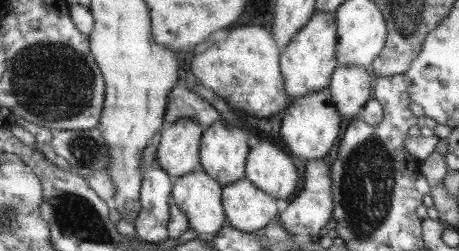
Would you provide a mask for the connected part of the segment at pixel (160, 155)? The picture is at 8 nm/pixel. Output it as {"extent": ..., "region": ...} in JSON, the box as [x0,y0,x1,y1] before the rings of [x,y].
{"extent":[156,120,202,179],"region":[[[179,120],[160,131],[156,163],[173,179],[201,169],[198,159],[202,127],[191,120]]]}

